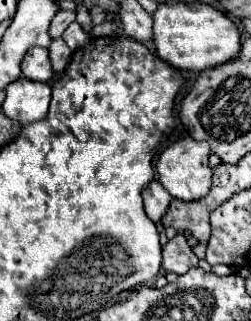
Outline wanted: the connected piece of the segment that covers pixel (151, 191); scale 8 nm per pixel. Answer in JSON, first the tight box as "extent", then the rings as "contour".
{"extent":[143,179,171,223],"contour":[[[153,179],[145,189],[143,189],[143,203],[145,203],[145,213],[153,223],[159,223],[163,213],[167,211],[167,205],[171,201],[171,195],[159,185],[157,179]]]}

